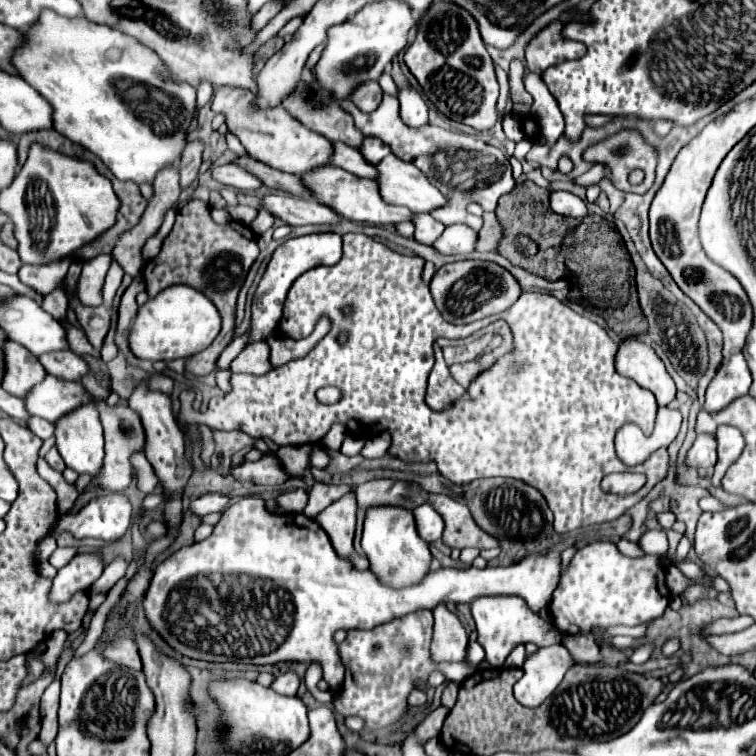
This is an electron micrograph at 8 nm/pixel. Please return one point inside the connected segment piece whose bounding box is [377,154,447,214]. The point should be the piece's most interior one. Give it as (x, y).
(401, 183)

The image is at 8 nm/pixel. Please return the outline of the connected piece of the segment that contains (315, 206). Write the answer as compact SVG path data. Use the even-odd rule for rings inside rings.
M265 196L261 200L263 208L275 214L275 218L283 218L289 226L305 226L305 224L337 224L343 218L329 206L319 200L301 200L295 196Z

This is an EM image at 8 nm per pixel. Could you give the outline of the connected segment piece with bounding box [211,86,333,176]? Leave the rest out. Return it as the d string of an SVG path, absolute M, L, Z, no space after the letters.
M229 86L217 88L211 100L213 112L223 112L227 116L227 128L241 140L249 158L297 176L303 176L315 168L331 164L333 144L327 138L305 128L283 106L271 110L257 110L251 106L251 100L253 100L251 90L229 88Z

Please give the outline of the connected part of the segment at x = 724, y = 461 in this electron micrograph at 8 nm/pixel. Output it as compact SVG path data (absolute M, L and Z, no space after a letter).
M721 424L717 428L717 444L719 444L719 460L715 464L715 474L711 478L711 482L715 486L721 486L721 478L725 474L725 470L739 458L739 454L745 448L745 438L743 434L737 432L739 428L729 426L729 424Z

